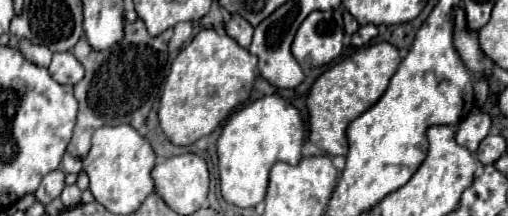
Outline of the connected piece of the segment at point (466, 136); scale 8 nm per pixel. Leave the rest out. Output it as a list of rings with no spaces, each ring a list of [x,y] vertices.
[[[473,109],[459,125],[457,125],[457,143],[467,147],[471,153],[477,151],[479,143],[487,137],[491,127],[491,119],[481,109]]]

